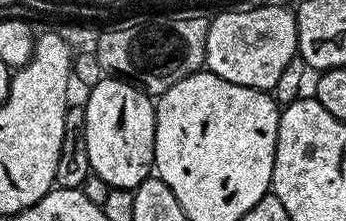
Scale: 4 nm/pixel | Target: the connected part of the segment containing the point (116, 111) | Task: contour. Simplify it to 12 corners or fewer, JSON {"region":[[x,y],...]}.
{"region":[[123,79],[86,92],[92,172],[134,189],[155,166],[155,103]]}

